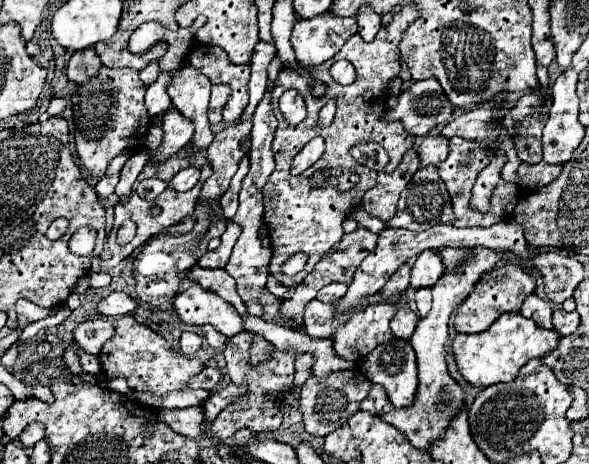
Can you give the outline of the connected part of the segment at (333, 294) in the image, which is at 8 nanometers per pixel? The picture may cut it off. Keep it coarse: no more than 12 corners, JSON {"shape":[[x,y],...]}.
{"shape":[[329,283],[319,289],[316,299],[324,303],[343,297],[348,285]]}

